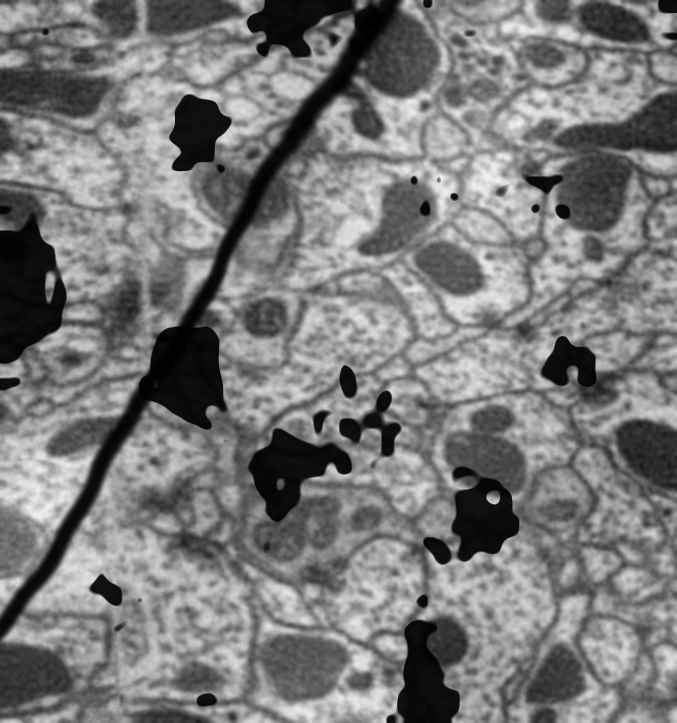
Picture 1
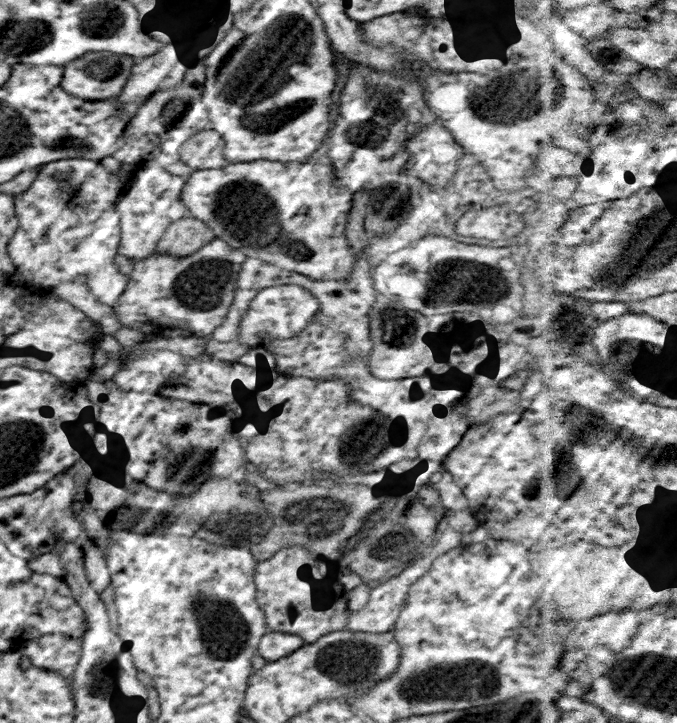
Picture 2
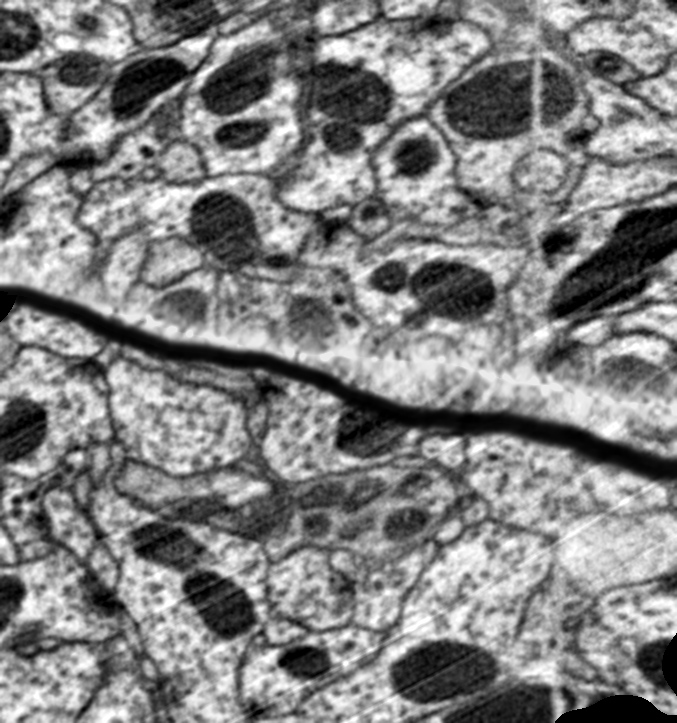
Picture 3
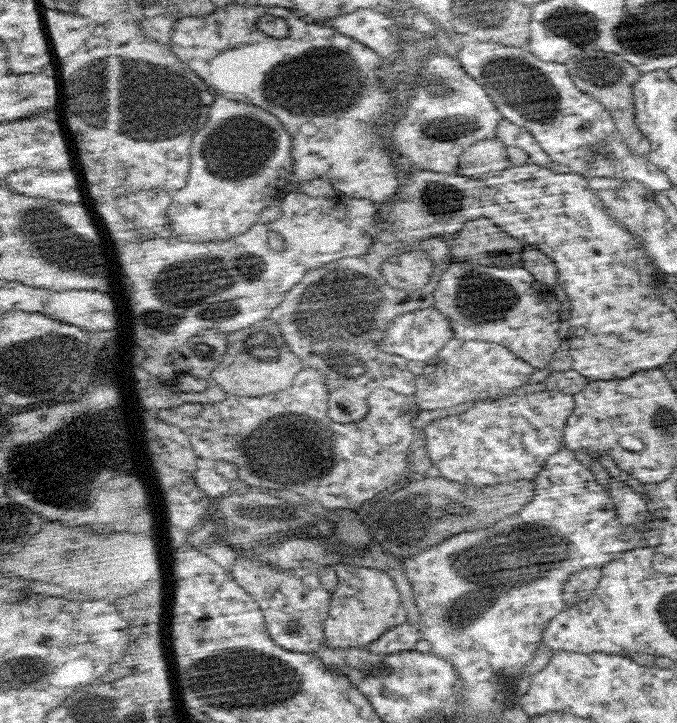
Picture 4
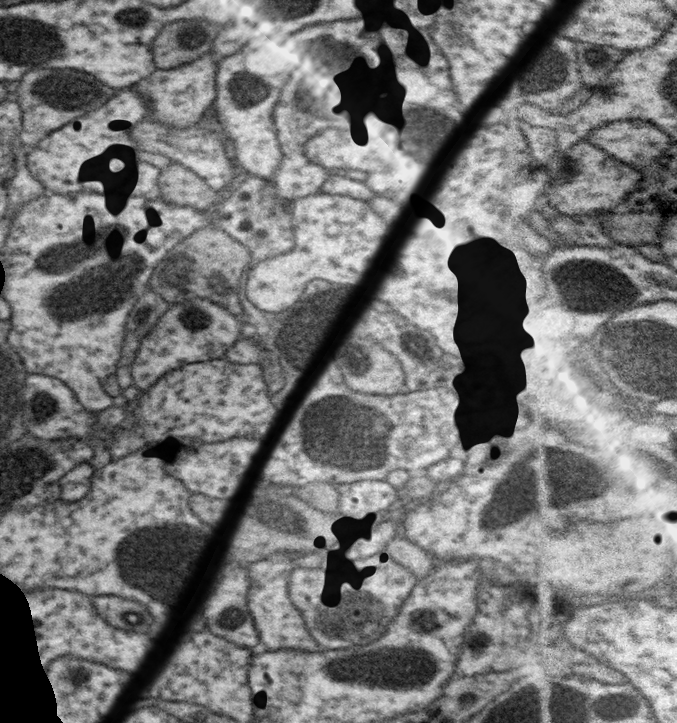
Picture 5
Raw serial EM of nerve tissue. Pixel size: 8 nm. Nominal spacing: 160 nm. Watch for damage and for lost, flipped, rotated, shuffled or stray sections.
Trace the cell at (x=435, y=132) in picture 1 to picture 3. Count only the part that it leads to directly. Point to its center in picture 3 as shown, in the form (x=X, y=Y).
(x=178, y=162)

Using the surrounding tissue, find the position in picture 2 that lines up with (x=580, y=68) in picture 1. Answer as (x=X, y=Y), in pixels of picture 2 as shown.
(x=80, y=78)

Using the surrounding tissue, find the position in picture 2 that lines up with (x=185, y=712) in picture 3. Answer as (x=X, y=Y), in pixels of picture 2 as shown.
(x=175, y=720)

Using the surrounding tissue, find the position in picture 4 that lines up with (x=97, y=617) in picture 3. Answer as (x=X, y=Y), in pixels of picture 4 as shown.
(x=585, y=630)

